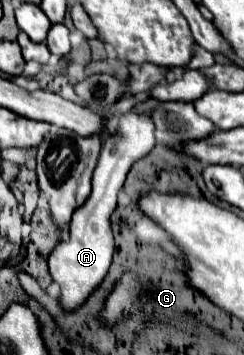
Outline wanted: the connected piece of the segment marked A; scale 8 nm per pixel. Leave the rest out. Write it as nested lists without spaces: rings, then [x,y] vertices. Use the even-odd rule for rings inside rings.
[[[135,109],[127,111],[119,117],[119,123],[109,137],[103,141],[103,149],[99,155],[99,163],[93,173],[93,191],[85,205],[73,213],[71,227],[69,227],[69,241],[61,241],[53,253],[49,255],[49,271],[53,281],[61,287],[61,305],[67,311],[79,307],[89,293],[103,281],[111,257],[113,257],[113,233],[109,217],[117,205],[117,193],[123,187],[125,175],[131,165],[145,157],[155,145],[155,127],[147,113],[137,113]]]

